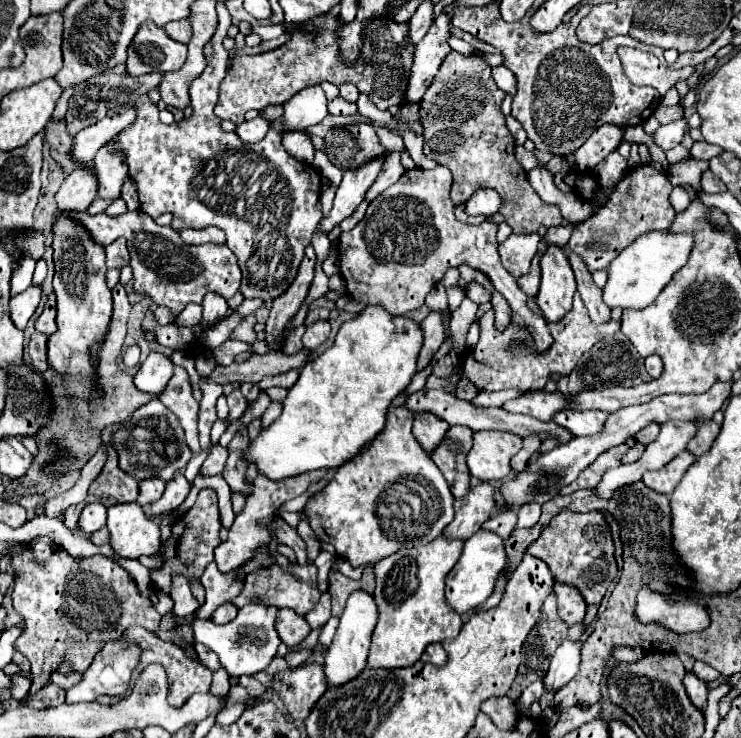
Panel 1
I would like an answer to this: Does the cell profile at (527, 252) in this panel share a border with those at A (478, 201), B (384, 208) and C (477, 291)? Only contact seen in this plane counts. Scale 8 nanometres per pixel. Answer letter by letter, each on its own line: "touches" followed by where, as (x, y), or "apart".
A: apart
B: touches (503, 264)
C: apart

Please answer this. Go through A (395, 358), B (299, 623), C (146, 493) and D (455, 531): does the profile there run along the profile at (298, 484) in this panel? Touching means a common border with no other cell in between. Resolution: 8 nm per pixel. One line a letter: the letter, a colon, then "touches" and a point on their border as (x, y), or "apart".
A: touches (291, 477)
B: apart
C: apart
D: apart

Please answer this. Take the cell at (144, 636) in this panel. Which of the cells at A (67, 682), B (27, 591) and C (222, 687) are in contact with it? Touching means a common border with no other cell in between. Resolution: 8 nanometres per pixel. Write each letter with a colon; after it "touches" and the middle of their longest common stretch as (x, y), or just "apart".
A: apart
B: touches (135, 624)
C: touches (211, 681)

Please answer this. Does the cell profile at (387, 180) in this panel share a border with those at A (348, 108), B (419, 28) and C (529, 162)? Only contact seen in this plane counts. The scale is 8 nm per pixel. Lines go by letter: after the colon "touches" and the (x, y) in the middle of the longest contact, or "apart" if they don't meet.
A: apart
B: apart
C: apart

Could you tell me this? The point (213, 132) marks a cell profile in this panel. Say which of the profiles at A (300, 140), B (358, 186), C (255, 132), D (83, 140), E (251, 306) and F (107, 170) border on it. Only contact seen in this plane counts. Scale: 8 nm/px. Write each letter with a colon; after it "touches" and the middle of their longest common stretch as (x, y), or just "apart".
A: touches (290, 153)
B: touches (319, 222)
C: touches (251, 143)
D: touches (132, 121)
E: touches (256, 297)
F: touches (124, 155)

